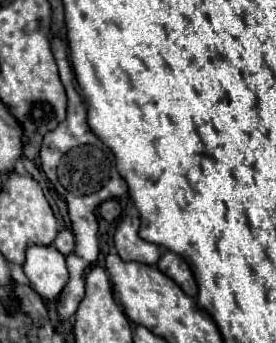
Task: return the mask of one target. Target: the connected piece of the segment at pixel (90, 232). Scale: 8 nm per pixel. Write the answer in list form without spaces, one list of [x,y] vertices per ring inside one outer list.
[[[51,36],[51,50],[55,56],[55,62],[59,66],[59,78],[67,90],[67,118],[65,122],[61,122],[53,132],[49,132],[43,138],[41,144],[41,168],[47,174],[47,178],[53,182],[55,190],[65,198],[67,206],[69,206],[69,218],[71,218],[71,230],[75,234],[75,250],[73,254],[67,254],[67,270],[69,270],[69,282],[59,298],[57,304],[57,312],[61,318],[61,324],[67,322],[83,294],[85,294],[85,284],[83,284],[83,276],[87,272],[87,268],[91,268],[91,264],[97,260],[99,254],[99,246],[97,246],[97,218],[95,218],[95,208],[99,206],[99,202],[109,200],[109,198],[119,198],[127,192],[127,184],[125,180],[119,176],[117,168],[115,168],[115,156],[113,152],[93,134],[93,130],[87,124],[87,108],[83,98],[77,94],[75,84],[73,84],[73,70],[69,66],[67,60],[67,46],[59,36]]]

